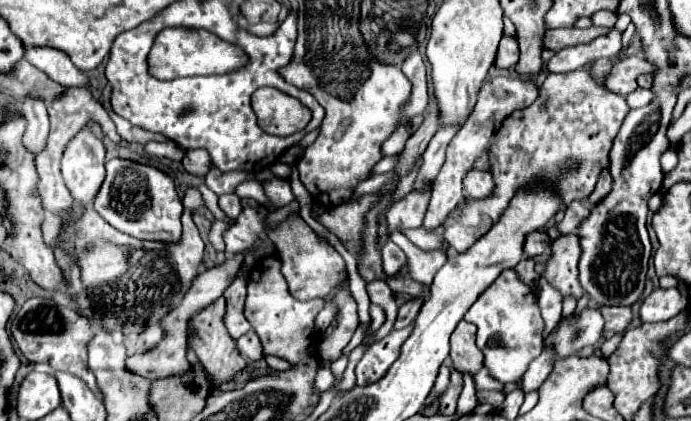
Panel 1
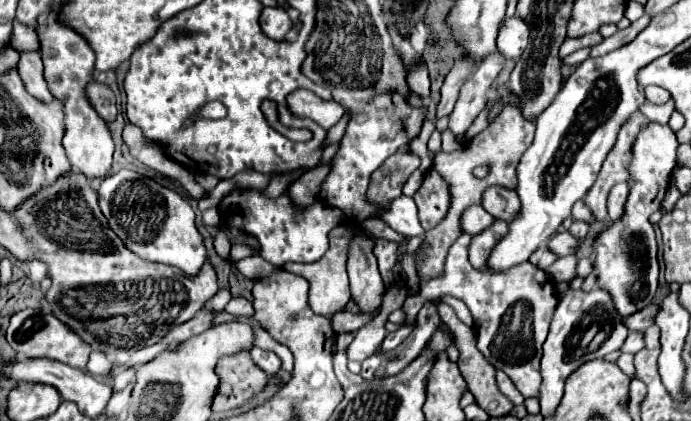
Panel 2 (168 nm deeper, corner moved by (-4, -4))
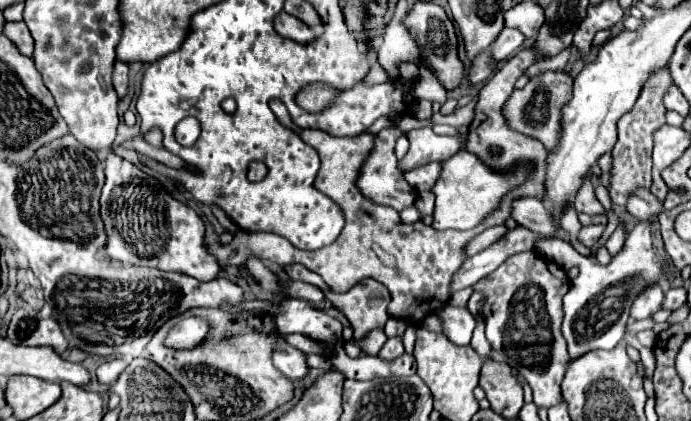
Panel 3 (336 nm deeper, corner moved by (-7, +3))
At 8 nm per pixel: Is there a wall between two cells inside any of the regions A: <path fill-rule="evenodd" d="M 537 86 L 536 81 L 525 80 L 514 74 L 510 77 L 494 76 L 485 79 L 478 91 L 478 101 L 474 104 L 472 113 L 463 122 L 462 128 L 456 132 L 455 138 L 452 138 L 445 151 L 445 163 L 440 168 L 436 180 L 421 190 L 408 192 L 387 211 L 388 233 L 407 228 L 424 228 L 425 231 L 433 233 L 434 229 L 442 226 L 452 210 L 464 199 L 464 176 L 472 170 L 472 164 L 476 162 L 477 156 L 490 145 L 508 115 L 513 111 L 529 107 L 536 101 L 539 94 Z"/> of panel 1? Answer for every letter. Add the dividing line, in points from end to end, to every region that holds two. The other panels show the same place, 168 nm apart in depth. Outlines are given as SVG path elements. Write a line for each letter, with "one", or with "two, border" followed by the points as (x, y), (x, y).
A: two, border (431, 184), (429, 203), (421, 224), (422, 227)

